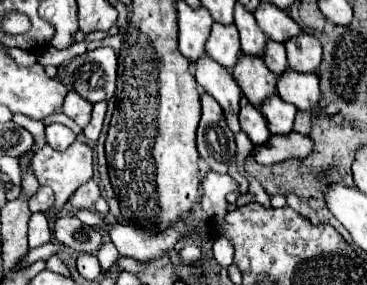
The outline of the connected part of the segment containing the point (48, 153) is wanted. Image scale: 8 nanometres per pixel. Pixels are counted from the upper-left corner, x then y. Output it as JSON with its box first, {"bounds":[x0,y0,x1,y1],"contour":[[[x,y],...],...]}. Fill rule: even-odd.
{"bounds":[32,141,94,217],"contour":[[[74,141],[66,151],[54,151],[52,147],[44,145],[40,151],[36,151],[36,155],[32,157],[32,169],[34,169],[34,175],[38,179],[40,185],[48,185],[54,189],[54,195],[56,195],[56,203],[54,207],[46,213],[48,217],[56,215],[58,211],[62,211],[64,203],[70,199],[70,195],[82,185],[86,183],[90,177],[92,177],[92,171],[94,171],[94,159],[92,159],[92,149],[82,143],[82,141]]]}

